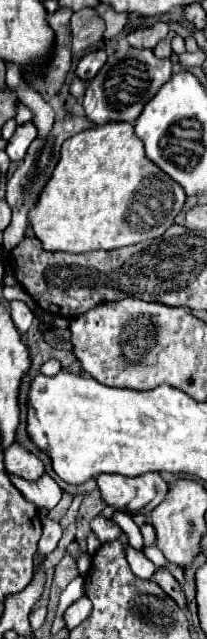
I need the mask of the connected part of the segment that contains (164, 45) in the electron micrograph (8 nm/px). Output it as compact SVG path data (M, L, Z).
M168 32L168 36L166 36L164 40L160 40L160 42L158 42L158 46L154 48L154 54L156 54L156 56L160 56L160 58L168 58L168 56L172 54L170 42L172 42L172 38L174 38L174 36L176 36L174 32Z

